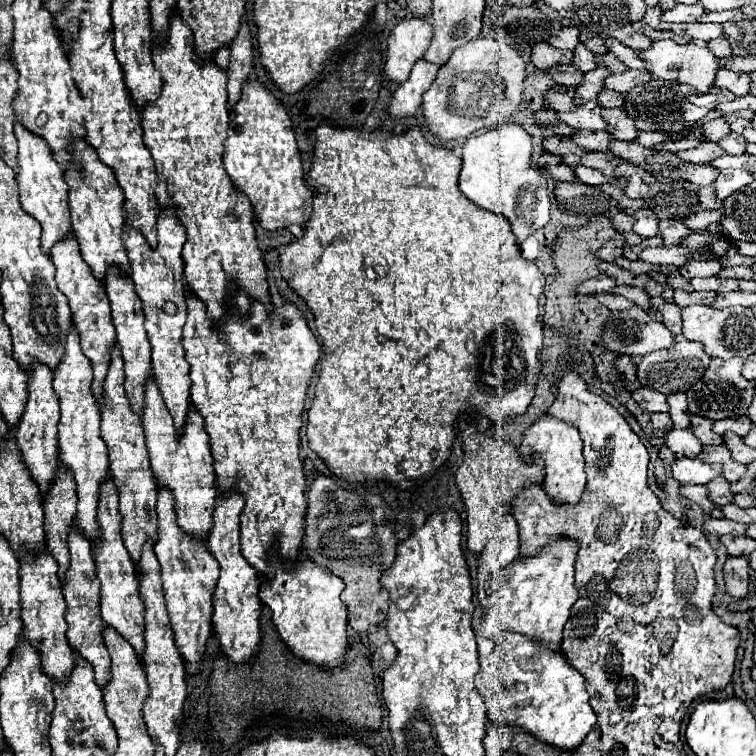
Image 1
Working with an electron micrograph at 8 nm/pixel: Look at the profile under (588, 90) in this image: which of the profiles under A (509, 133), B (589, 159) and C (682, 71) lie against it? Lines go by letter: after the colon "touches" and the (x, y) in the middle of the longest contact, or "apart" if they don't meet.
A: apart
B: apart
C: apart

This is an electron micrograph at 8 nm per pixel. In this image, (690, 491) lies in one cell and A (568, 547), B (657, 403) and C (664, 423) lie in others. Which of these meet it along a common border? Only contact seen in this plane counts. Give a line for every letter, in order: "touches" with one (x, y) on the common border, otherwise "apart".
A: apart
B: apart
C: apart

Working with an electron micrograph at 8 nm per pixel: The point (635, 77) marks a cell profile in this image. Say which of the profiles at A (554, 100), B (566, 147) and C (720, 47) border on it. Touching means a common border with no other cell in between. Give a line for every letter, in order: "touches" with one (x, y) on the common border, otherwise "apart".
A: apart
B: apart
C: apart

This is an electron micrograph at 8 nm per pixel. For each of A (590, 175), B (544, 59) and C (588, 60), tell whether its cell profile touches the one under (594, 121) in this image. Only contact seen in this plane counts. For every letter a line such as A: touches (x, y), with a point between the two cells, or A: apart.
A: apart
B: apart
C: apart

